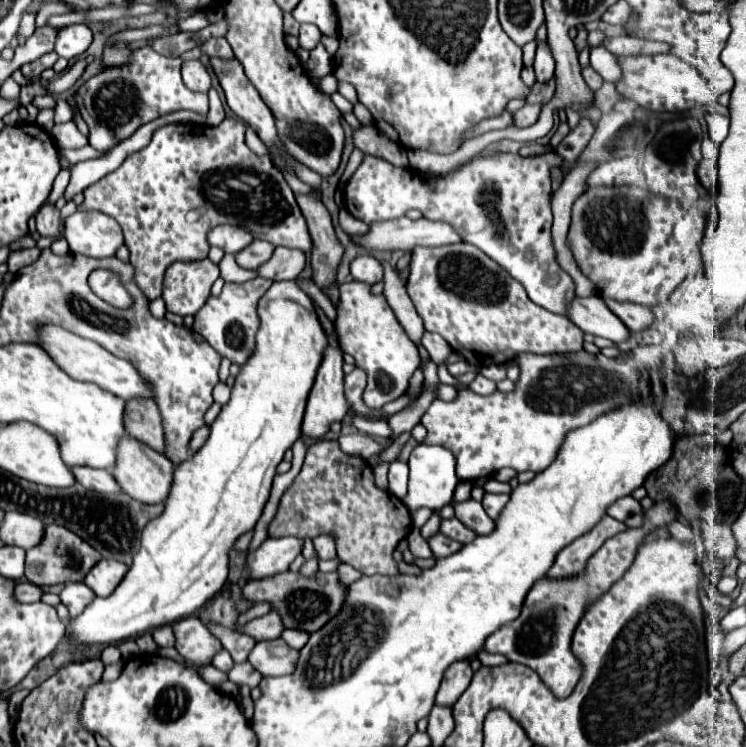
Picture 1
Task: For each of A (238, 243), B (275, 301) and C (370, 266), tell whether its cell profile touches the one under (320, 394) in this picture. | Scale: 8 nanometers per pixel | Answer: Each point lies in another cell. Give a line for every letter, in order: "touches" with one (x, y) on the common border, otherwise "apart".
A: apart
B: touches (318, 366)
C: apart

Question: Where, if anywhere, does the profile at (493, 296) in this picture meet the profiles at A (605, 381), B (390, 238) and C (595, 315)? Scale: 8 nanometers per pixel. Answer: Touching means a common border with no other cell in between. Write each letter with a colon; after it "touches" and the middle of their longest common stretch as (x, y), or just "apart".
A: touches (548, 353)
B: touches (426, 245)
C: touches (574, 323)

